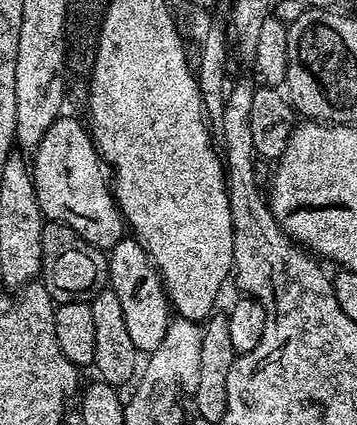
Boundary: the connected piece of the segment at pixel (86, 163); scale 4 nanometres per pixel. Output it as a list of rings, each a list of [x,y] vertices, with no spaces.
[[[67,116],[56,118],[54,124],[46,128],[46,136],[42,136],[38,148],[31,155],[30,169],[45,219],[74,228],[82,240],[107,252],[125,237],[126,223],[116,205],[113,187],[109,179],[108,182],[104,179],[106,170],[100,151],[96,149],[85,123],[81,122]]]

